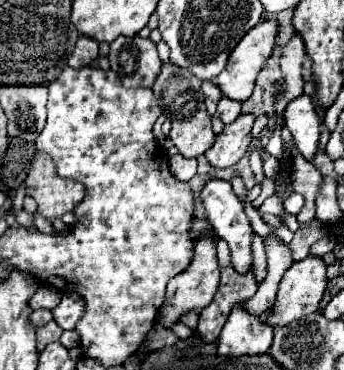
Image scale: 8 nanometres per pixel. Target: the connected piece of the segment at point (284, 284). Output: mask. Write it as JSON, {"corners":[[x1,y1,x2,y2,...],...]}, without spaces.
{"corners":[[306,257,302,261,296,261,282,277,280,281,280,289,278,289,278,297,276,297,276,303,274,303,274,315,268,317,270,325,288,325,290,321,298,319,298,317,304,317,304,315,310,315,310,313,316,313,320,311,320,299,324,295,324,289,328,285,328,277,326,277,326,263,322,257]]}

